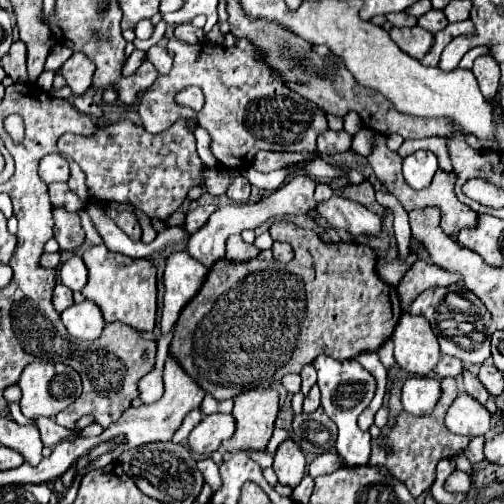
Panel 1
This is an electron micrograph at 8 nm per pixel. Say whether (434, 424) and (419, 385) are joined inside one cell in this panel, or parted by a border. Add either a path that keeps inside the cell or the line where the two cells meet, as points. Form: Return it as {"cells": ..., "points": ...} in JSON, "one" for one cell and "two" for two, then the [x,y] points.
{"cells":"two","points":[[405,411],[408,414],[411,414],[415,417],[430,415],[434,411],[434,408],[438,405],[440,398],[442,397],[441,379]]}

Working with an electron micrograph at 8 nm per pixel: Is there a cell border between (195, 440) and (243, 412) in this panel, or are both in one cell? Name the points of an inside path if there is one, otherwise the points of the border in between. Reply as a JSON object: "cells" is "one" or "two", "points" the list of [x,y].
{"cells":"two","points":[[222,450],[221,445],[225,443],[225,441],[229,441],[230,438],[233,438],[234,432],[236,431],[236,419],[232,416],[232,413]]}

